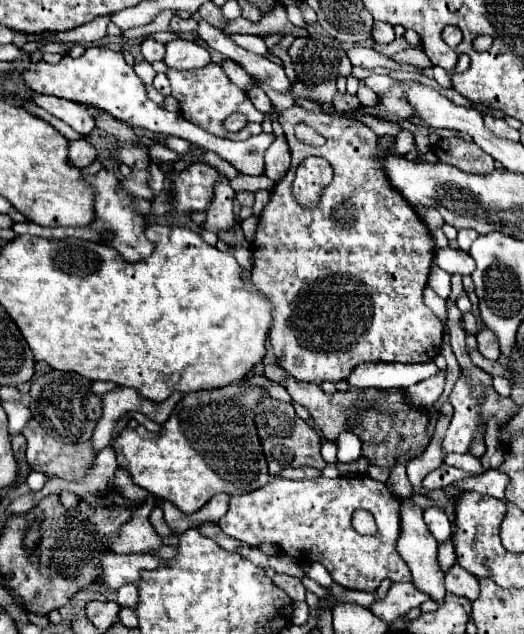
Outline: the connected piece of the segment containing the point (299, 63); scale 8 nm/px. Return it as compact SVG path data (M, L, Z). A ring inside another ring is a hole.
M308 35L302 39L294 39L294 43L288 49L288 55L292 59L292 69L296 73L296 81L292 83L292 91L296 91L296 95L302 99L312 99L322 105L332 105L334 95L336 95L336 79L348 77L352 73L352 65L346 57L342 45L332 37Z

